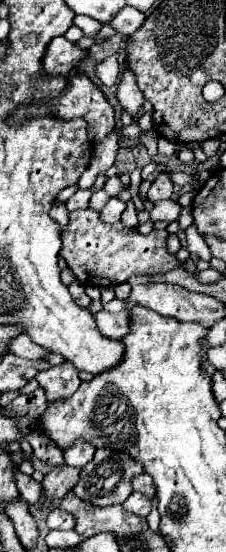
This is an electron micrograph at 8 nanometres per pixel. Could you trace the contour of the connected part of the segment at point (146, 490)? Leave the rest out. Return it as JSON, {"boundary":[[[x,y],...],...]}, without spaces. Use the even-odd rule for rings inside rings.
{"boundary":[[[146,473],[136,475],[136,477],[132,479],[132,489],[138,491],[138,493],[142,493],[144,497],[154,497],[154,493],[156,493],[156,487],[154,487],[152,477],[146,475]]]}

